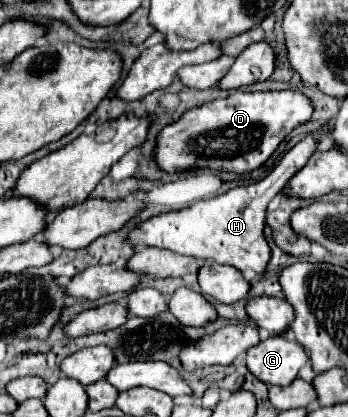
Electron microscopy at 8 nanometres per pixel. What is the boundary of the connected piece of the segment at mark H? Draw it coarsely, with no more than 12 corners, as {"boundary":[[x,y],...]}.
{"boundary":[[331,122],[249,186],[137,222],[145,244],[265,272],[267,204]]}

